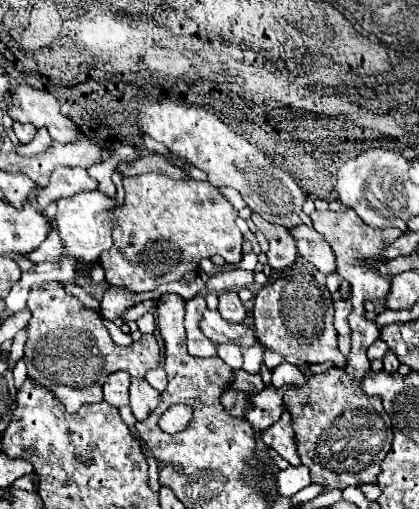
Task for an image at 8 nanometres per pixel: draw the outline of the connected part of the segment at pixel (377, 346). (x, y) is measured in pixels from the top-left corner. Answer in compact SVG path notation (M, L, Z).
M375 340L369 348L367 348L367 358L369 360L375 360L375 358L383 358L383 354L387 352L387 344L383 340Z

